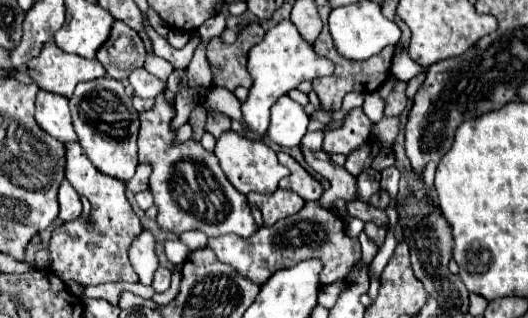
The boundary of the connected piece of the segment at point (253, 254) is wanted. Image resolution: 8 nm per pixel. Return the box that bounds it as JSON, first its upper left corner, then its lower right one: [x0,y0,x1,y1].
[207,202,361,284]

